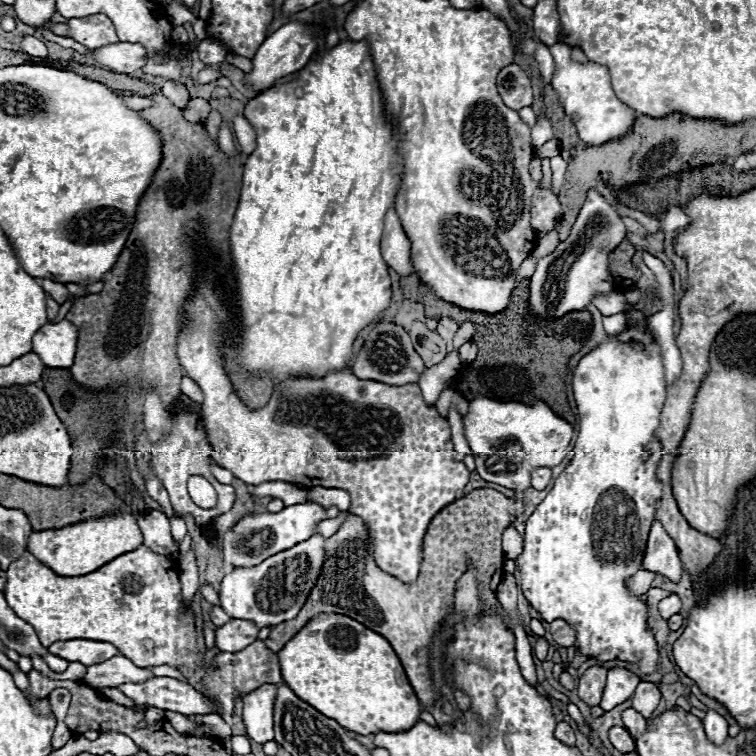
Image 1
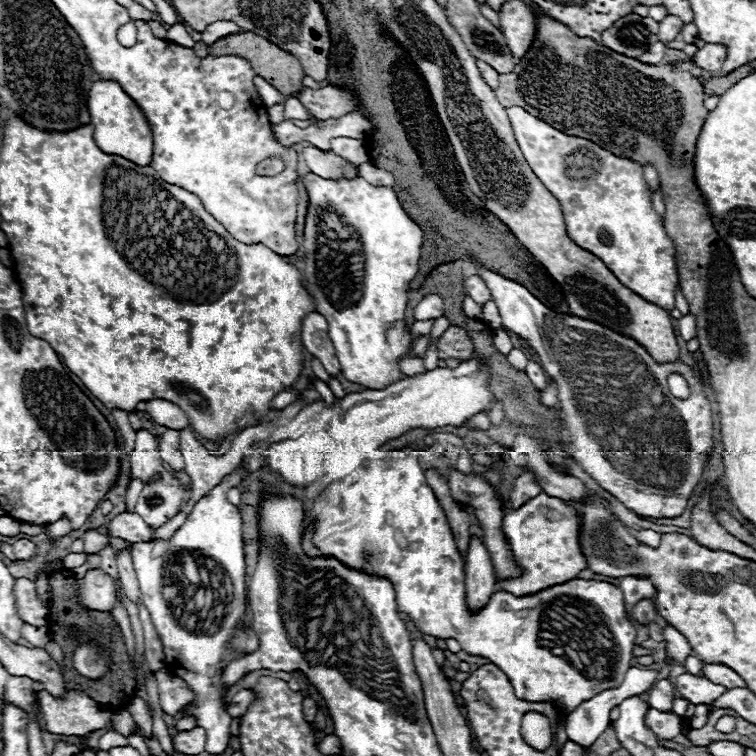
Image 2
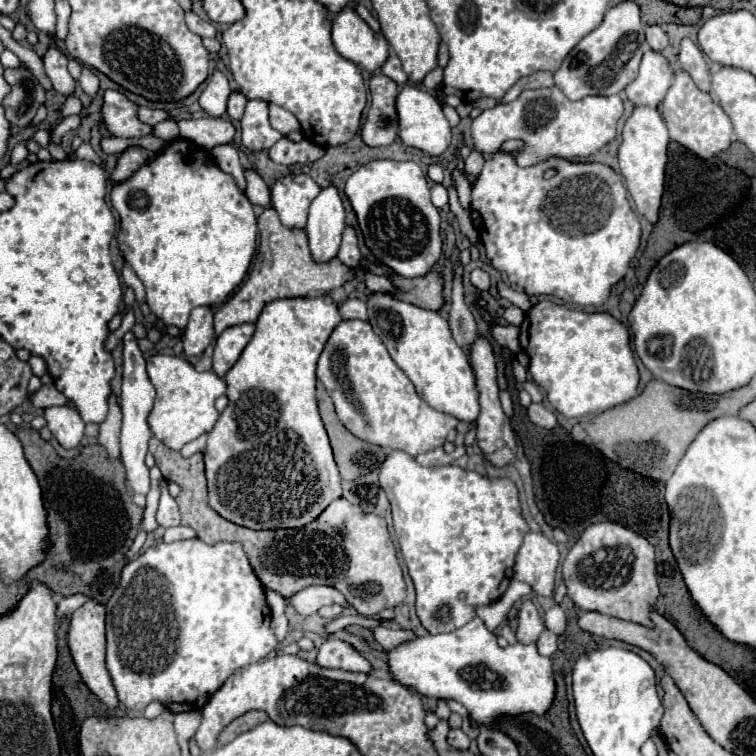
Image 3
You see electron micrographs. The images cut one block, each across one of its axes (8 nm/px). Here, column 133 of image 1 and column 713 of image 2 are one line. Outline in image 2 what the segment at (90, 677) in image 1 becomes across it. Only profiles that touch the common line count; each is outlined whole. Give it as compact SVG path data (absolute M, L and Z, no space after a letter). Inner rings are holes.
M702 664L702 670L704 670L704 676L716 684L722 684L726 686L728 690L730 688L744 688L744 680L728 666L720 666L720 664Z

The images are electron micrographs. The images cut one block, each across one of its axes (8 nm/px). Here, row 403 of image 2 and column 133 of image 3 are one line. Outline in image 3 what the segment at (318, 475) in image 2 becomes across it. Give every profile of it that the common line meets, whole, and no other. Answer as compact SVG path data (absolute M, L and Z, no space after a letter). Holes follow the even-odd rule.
M126 332L122 342L124 342L124 376L122 376L120 406L122 406L124 420L122 420L122 432L120 432L120 452L122 452L120 458L126 466L126 480L128 480L128 486L132 488L132 492L146 496L150 490L150 468L146 466L144 458L148 452L148 440L152 438L152 432L150 432L146 418L152 410L156 390L154 390L152 382L148 380L146 360L144 360L144 356L136 344L136 336L132 332Z

